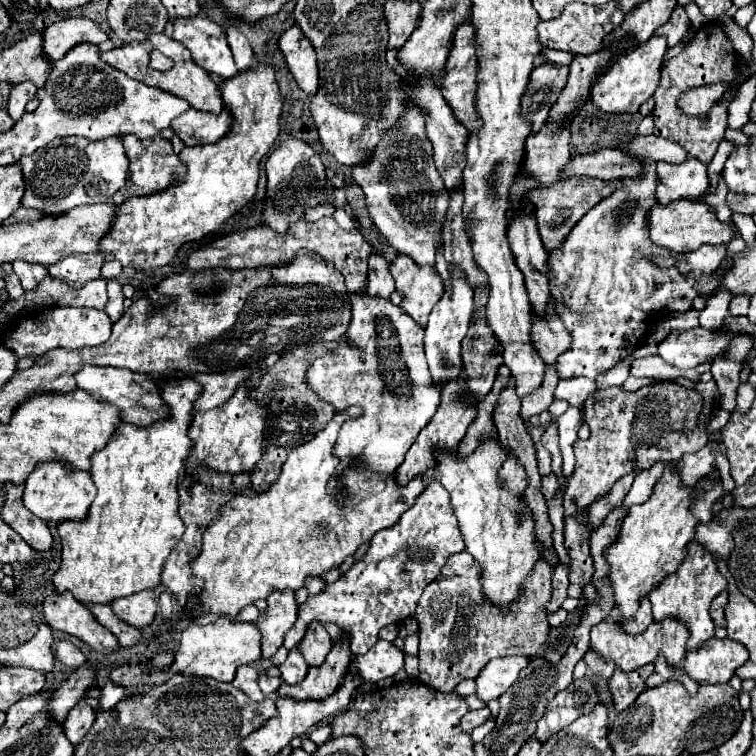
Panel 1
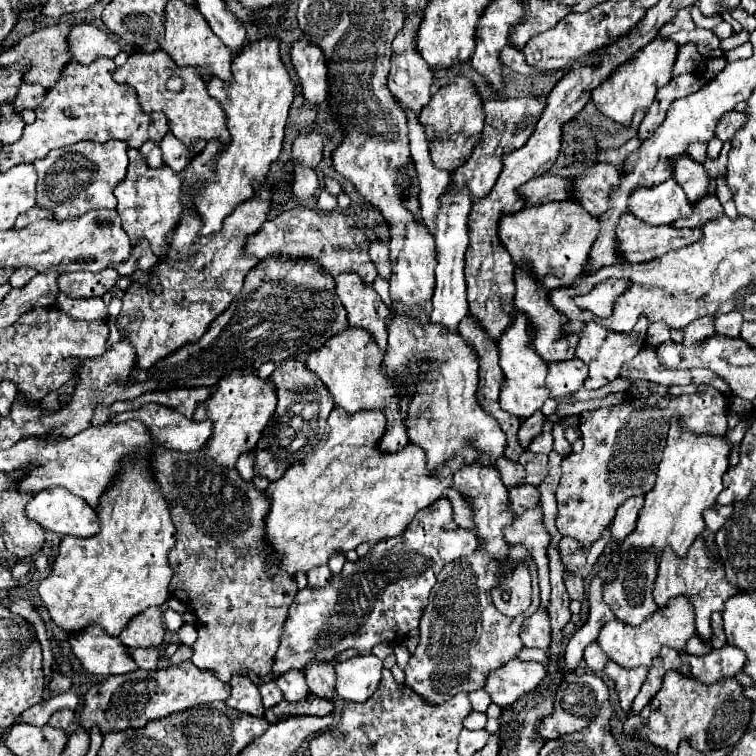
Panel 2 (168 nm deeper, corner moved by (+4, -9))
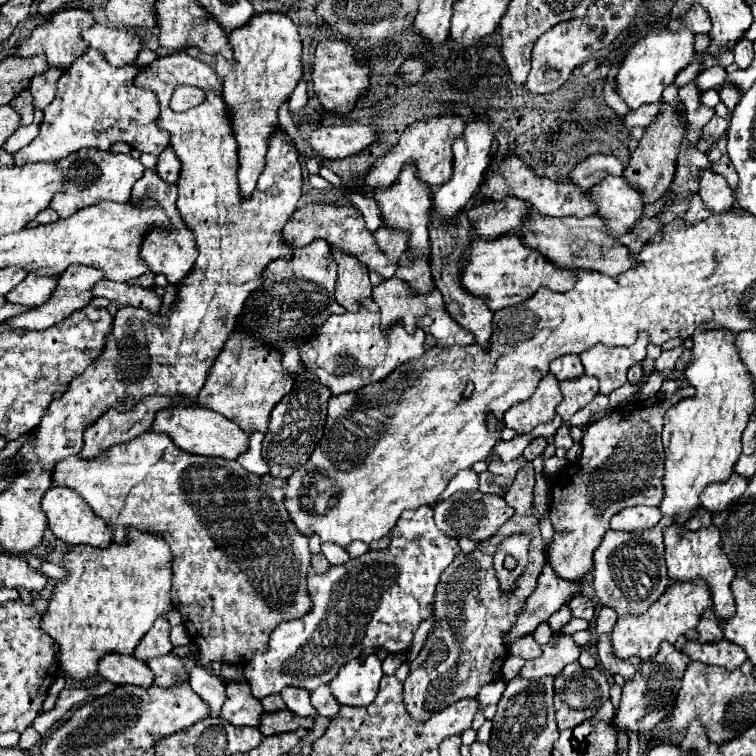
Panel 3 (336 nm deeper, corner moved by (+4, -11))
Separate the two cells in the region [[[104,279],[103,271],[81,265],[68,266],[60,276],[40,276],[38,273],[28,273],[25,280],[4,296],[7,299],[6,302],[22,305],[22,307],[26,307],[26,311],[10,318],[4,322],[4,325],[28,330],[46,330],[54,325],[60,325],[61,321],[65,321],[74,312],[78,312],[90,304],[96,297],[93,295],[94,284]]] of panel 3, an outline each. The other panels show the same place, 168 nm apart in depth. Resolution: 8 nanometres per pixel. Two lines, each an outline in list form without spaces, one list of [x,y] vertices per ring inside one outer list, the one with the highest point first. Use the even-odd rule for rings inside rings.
[[[81,265],[68,266],[67,270],[61,273],[55,292],[49,297],[49,300],[46,300],[45,304],[26,309],[26,311],[19,314],[19,316],[14,316],[4,322],[4,325],[6,325],[6,327],[28,330],[46,330],[47,328],[52,328],[54,325],[60,325],[61,321],[65,321],[66,318],[72,316],[74,312],[78,312],[78,310],[82,310],[90,304],[93,298],[96,297],[93,295],[94,284],[104,279],[104,272],[98,271],[98,268],[89,268],[88,266]]]
[[[28,273],[17,287],[4,296],[10,304],[22,305],[26,309],[42,306],[58,286],[60,276],[40,276]]]

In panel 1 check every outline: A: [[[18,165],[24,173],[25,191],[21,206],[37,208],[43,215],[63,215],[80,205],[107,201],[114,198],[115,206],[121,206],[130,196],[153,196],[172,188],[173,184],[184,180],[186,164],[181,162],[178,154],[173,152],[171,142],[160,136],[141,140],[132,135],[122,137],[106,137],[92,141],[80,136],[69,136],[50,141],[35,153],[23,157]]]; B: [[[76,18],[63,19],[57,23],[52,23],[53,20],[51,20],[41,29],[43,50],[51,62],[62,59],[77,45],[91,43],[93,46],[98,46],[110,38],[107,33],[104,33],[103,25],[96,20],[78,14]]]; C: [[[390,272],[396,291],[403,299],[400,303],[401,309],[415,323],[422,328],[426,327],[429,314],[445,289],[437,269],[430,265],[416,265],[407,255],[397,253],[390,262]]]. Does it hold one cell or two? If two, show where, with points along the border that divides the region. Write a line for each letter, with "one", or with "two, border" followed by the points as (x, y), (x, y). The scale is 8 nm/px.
A: two, border (122, 137), (122, 145), (128, 160), (127, 175), (125, 184), (114, 197)
B: one
C: one

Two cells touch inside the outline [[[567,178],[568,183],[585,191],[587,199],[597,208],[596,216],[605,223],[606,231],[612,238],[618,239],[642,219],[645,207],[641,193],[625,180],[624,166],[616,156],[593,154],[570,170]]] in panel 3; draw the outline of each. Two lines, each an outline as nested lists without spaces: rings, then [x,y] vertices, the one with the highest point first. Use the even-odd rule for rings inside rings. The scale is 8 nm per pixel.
[[[593,154],[570,170],[567,178],[568,183],[586,191],[606,176],[624,177],[624,166],[616,156]]]
[[[606,176],[587,189],[585,195],[597,208],[596,216],[605,223],[612,238],[618,239],[642,219],[645,207],[641,193],[625,177]]]

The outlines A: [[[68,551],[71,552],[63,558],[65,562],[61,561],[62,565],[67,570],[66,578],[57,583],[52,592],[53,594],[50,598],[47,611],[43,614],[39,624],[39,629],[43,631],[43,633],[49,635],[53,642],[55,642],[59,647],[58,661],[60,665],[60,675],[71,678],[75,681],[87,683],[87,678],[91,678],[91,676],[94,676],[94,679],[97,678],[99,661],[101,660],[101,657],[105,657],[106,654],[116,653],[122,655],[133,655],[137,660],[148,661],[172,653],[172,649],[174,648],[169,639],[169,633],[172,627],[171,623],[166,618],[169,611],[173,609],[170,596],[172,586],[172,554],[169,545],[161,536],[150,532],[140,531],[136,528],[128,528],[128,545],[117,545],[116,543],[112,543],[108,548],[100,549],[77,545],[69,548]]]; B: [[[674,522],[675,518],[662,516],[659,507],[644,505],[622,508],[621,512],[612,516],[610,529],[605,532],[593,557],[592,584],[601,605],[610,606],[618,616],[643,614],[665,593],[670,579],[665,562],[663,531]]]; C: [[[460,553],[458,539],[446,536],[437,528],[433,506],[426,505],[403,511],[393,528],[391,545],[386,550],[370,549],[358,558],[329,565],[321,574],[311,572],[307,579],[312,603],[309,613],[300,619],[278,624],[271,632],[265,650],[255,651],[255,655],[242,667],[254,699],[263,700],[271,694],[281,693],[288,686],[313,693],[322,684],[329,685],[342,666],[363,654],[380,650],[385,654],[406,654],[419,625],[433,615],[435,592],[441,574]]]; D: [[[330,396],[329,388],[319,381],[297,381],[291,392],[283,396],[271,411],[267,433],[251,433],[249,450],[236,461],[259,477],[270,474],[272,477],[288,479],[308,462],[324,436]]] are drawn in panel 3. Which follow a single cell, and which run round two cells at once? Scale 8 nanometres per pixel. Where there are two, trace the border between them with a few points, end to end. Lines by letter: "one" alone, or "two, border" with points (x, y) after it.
A: two, border (165, 615), (160, 615), (152, 623), (152, 626), (134, 648), (133, 654)
B: two, border (662, 516), (649, 529), (634, 531), (609, 529)
C: one
D: two, border (264, 433), (261, 443), (261, 455), (268, 465), (270, 473)

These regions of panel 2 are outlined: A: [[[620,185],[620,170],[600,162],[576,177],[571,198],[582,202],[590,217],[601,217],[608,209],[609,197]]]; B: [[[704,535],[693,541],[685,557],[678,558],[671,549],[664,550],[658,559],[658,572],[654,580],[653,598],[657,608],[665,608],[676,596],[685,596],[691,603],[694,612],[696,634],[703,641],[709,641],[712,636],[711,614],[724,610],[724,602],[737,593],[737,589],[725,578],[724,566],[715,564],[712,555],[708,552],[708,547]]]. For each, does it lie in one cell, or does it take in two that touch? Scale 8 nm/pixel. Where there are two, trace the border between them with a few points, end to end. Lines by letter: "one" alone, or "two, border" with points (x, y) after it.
A: one
B: one

